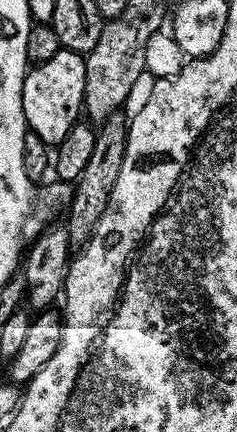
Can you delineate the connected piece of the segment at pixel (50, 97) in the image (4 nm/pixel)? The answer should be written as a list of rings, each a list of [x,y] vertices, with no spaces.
[[[61,48],[50,60],[37,62],[24,75],[22,84],[22,112],[27,129],[37,134],[49,148],[66,137],[66,132],[81,121],[86,88],[85,55]]]

